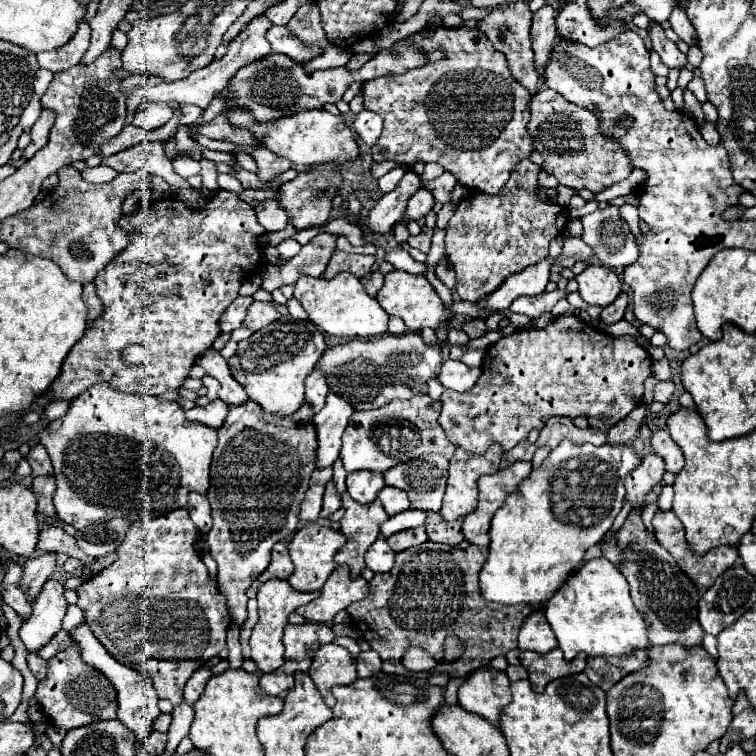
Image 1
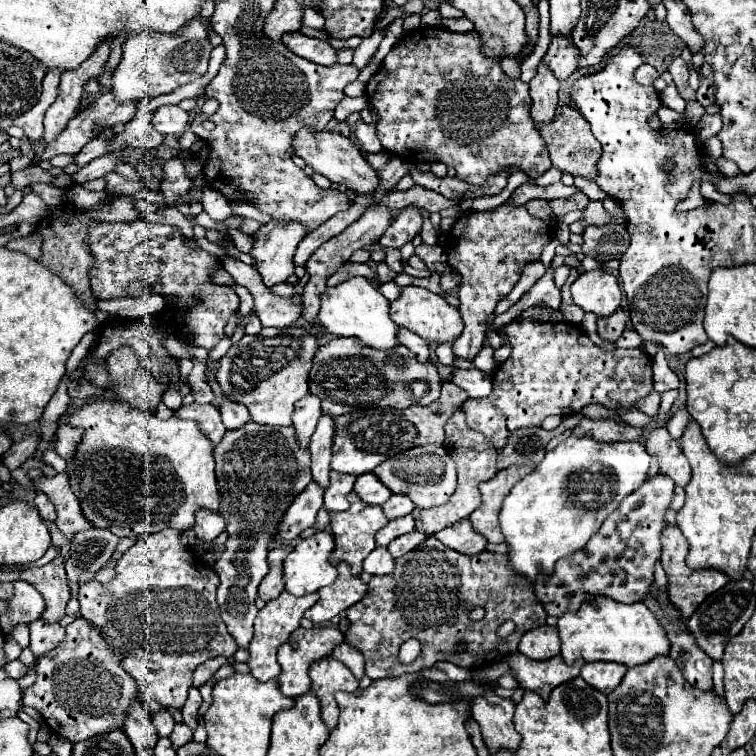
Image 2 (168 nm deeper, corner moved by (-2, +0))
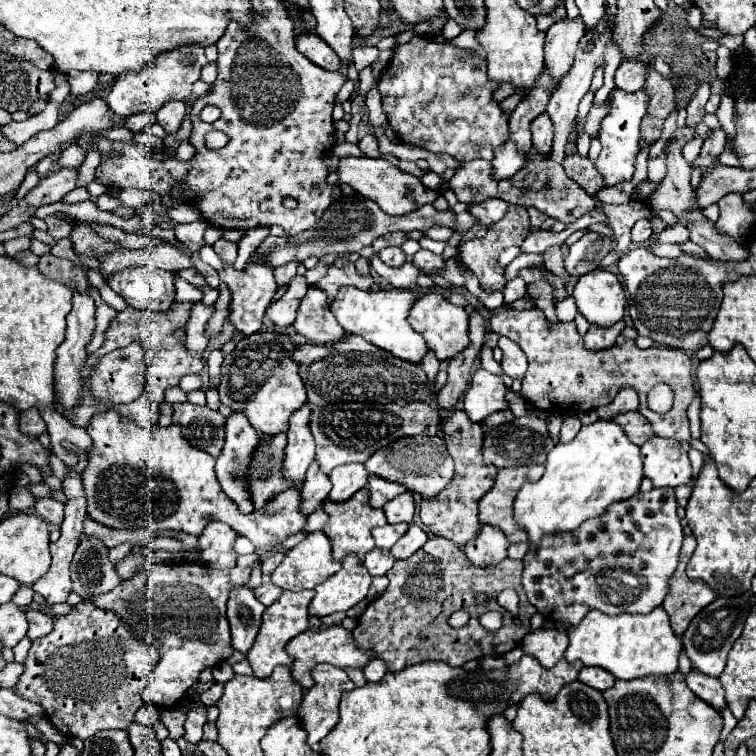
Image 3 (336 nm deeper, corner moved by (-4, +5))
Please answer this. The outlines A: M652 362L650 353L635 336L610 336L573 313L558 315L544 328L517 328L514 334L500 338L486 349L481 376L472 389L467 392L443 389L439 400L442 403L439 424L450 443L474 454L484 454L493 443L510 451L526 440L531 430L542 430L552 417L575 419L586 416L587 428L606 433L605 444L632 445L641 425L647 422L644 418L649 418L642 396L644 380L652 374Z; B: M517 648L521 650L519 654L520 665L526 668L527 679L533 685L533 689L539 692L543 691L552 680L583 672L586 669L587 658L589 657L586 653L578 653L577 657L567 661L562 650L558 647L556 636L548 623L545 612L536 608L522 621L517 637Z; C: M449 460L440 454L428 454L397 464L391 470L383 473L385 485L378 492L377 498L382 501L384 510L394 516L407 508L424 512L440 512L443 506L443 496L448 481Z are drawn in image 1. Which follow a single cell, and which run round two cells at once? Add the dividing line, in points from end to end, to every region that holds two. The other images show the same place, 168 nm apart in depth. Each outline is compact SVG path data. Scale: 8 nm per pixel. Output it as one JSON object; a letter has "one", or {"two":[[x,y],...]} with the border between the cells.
{"A":{"two":[[642,403],[636,405],[604,432]]},"B":{"two":[[557,647],[543,653],[529,650],[521,651]]},"C":{"two":[[385,485],[393,485],[401,489],[407,495],[411,506]]}}

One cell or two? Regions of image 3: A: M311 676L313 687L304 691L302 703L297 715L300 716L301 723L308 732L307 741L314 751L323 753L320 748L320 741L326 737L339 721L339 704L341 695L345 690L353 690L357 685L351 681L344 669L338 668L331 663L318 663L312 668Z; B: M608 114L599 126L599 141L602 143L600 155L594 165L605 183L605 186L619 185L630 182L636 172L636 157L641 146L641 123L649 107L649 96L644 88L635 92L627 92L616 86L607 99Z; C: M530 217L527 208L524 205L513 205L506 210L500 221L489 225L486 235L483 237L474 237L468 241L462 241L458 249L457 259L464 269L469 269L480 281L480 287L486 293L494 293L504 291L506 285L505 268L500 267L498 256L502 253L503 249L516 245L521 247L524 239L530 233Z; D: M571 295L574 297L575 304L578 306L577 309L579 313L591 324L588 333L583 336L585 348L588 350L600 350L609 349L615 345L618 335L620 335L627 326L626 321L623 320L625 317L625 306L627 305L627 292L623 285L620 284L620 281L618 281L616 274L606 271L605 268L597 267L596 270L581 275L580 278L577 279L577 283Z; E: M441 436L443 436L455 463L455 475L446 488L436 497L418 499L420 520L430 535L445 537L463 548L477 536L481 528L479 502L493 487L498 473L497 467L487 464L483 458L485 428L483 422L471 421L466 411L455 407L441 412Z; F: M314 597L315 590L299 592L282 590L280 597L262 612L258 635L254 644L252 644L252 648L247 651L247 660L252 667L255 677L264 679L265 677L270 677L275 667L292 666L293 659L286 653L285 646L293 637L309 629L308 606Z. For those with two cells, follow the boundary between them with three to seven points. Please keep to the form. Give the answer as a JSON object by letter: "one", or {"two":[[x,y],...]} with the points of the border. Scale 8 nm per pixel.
{"A":"one","B":"one","C":"one","D":{"two":[[622,320],[620,319],[607,327],[601,327],[594,323],[591,324]]},"E":"one","F":"one"}

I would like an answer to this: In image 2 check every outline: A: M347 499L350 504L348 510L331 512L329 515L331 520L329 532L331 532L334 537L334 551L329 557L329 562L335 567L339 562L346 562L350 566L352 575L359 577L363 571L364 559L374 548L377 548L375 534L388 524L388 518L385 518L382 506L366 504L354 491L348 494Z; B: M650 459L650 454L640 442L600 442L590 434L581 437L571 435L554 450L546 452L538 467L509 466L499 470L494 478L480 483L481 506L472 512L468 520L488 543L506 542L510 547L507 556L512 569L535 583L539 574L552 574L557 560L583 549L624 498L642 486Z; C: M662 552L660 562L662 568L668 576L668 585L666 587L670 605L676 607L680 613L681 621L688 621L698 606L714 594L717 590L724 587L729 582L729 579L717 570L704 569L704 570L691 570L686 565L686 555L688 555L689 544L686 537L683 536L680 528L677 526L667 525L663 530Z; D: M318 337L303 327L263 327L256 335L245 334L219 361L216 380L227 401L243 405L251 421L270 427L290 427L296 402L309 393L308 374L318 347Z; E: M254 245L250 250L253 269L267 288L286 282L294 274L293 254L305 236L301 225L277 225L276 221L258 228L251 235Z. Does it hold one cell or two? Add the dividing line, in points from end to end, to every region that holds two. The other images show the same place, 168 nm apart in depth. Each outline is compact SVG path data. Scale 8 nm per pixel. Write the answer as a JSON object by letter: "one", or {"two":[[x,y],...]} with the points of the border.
{"A":"one","B":{"two":[[533,468],[511,488],[499,509],[498,521],[505,541]]},"C":"one","D":"one","E":"one"}

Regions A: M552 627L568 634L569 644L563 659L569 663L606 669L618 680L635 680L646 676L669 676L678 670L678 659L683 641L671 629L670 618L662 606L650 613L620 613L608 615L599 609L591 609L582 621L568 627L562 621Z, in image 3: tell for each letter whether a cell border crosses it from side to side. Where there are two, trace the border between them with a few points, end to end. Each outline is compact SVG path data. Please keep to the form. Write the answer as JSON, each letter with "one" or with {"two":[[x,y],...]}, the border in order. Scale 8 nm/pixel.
{"A":"one"}

